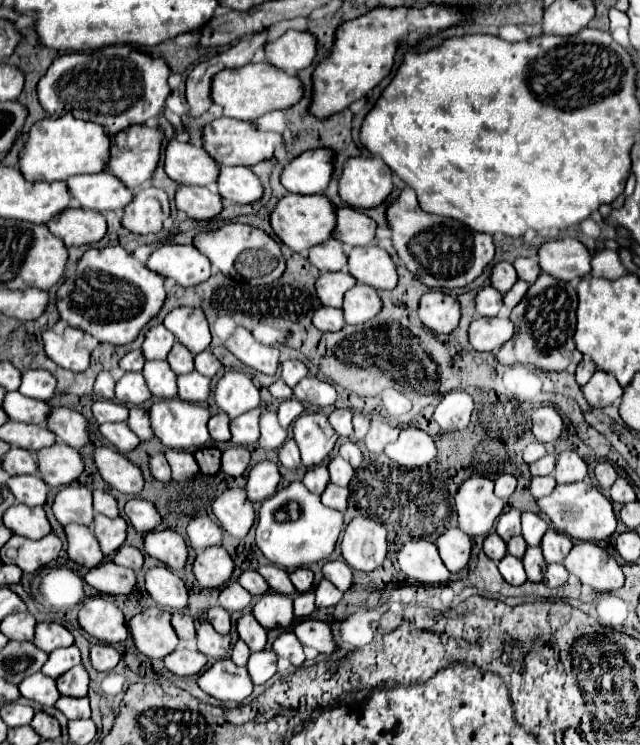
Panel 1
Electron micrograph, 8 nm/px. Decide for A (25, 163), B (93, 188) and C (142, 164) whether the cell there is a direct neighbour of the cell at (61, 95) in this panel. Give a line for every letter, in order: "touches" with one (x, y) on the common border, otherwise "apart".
A: touches (84, 120)
B: apart
C: touches (126, 128)

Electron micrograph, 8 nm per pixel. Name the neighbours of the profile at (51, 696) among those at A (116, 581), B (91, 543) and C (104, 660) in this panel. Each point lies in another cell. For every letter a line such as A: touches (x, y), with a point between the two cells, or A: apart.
A: apart
B: apart
C: apart

